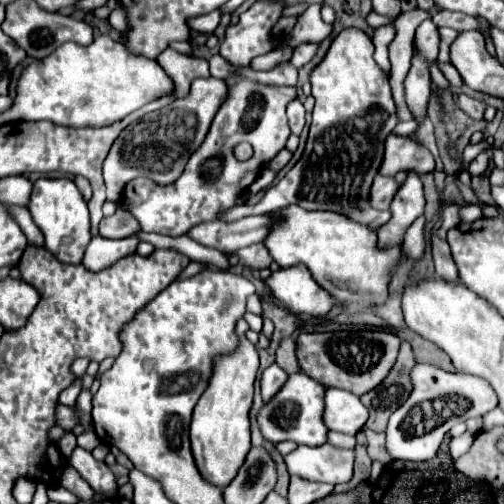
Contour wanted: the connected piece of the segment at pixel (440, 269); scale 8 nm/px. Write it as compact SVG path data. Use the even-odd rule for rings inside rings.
M432 235L432 255L434 255L434 265L436 265L436 275L444 281L458 283L460 277L458 277L458 269L454 265L450 247L446 241L438 239L436 235Z

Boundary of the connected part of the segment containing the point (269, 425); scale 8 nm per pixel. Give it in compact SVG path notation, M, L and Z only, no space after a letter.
M298 371L288 377L288 381L276 393L274 399L262 405L262 409L258 411L258 427L262 437L272 443L294 441L298 445L312 445L312 447L324 445L328 429L322 421L322 409L324 409L324 387Z

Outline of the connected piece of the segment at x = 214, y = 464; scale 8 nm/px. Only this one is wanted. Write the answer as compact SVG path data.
M238 325L240 347L224 357L218 357L214 363L214 373L206 393L198 399L190 425L192 455L198 471L206 481L224 489L238 473L244 463L246 453L250 451L250 407L254 393L254 379L258 371L256 347L244 337L248 325Z

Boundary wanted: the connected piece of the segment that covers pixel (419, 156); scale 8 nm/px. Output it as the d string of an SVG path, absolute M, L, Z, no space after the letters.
M390 135L386 139L380 175L386 173L386 177L392 177L398 171L406 171L406 169L416 169L419 174L430 173L435 170L435 160L432 159L430 151L424 149L420 143L414 143L408 137L404 139Z

